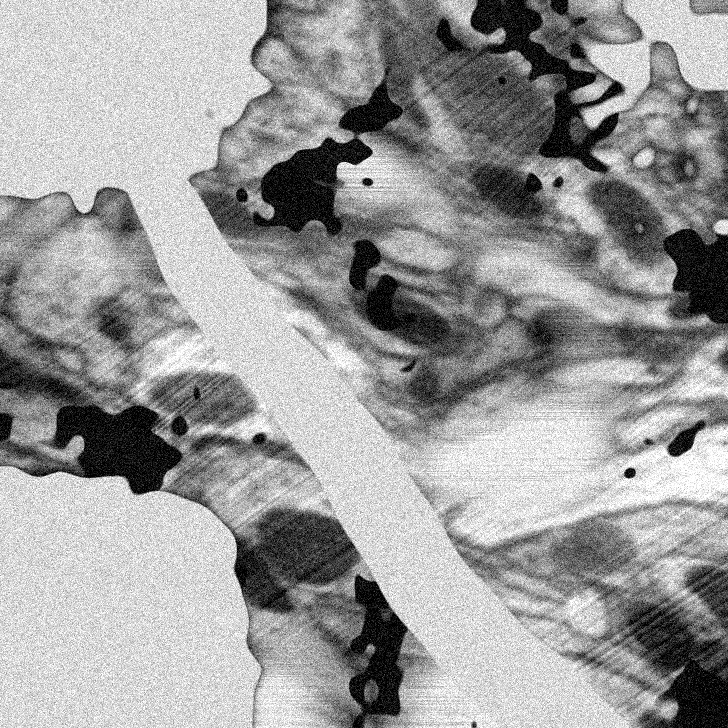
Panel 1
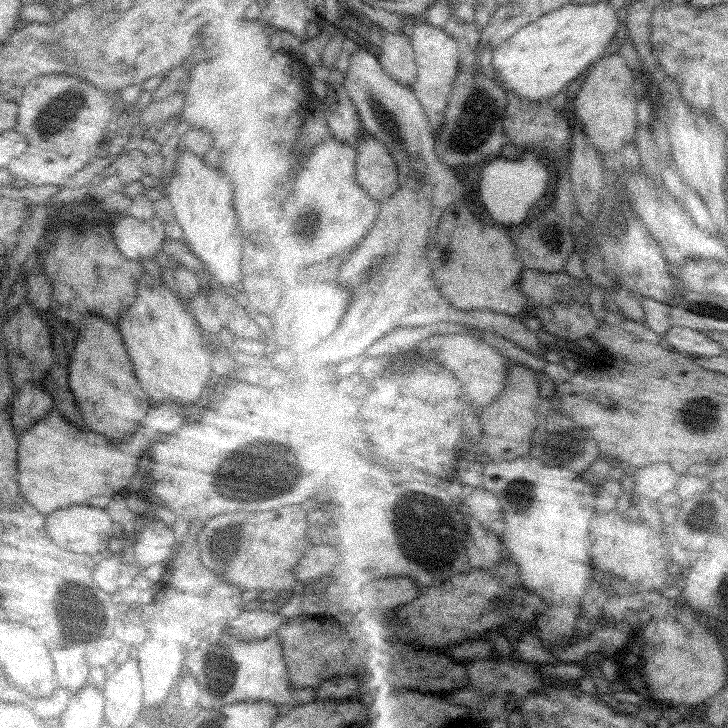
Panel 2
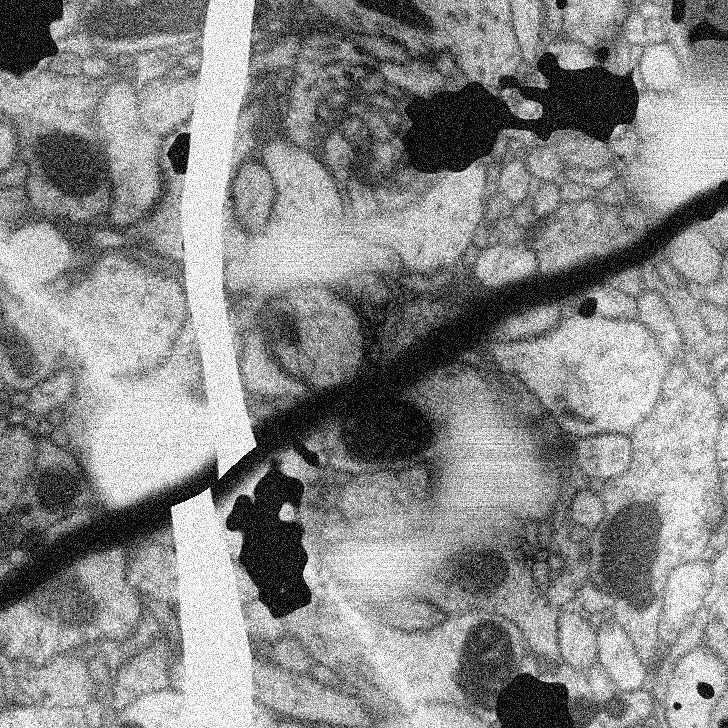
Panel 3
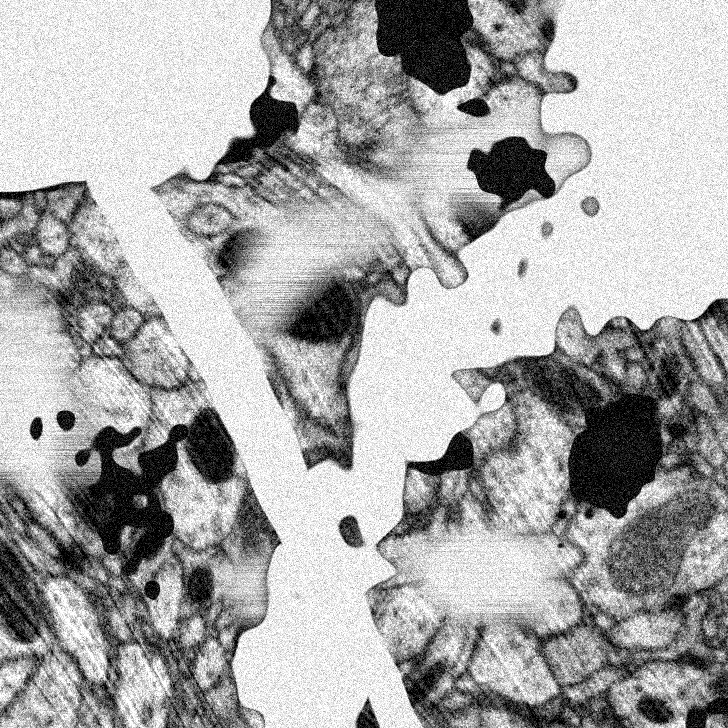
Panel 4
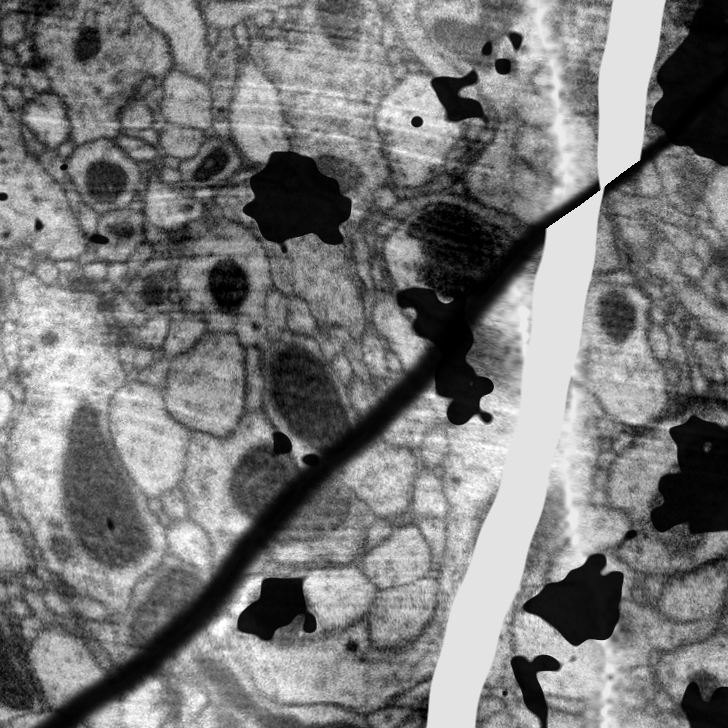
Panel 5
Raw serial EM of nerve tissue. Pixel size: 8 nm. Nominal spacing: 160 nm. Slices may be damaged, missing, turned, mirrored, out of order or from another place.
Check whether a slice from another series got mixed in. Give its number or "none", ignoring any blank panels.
1

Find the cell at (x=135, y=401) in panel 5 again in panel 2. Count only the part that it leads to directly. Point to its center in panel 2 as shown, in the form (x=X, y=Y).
(x=59, y=469)

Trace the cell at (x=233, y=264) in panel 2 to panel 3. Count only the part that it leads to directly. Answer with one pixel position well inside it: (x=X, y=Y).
(x=434, y=235)

